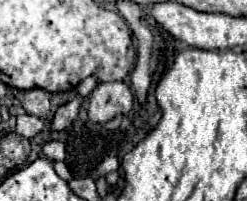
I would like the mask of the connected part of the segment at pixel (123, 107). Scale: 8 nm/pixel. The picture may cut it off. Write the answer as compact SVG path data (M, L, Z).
M100 82L88 98L88 118L92 122L108 122L118 114L128 114L134 94L124 82Z

